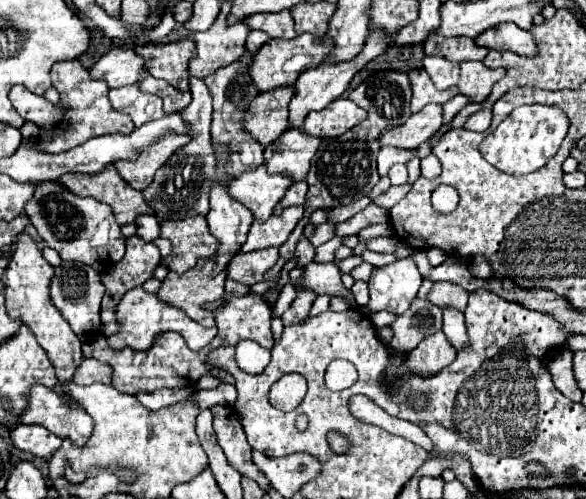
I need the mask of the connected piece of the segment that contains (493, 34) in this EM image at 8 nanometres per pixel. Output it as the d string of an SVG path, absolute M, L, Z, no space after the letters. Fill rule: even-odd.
M497 24L485 32L481 32L475 38L477 46L485 46L489 50L511 50L521 56L533 56L535 54L535 40L527 30L517 28L517 24Z

